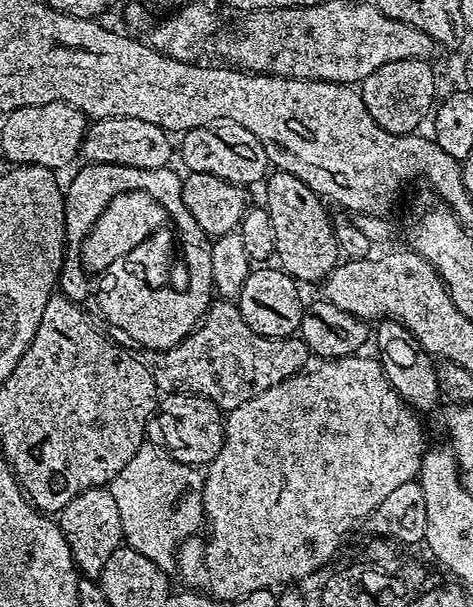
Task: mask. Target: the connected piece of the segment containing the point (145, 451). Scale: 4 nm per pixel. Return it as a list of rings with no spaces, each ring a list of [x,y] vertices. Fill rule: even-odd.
[[[144,444],[117,472],[109,484],[111,495],[121,516],[126,545],[132,546],[154,566],[167,568],[177,558],[177,551],[188,538],[204,529],[203,474],[172,458],[158,446]]]

